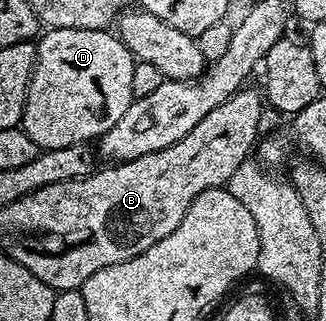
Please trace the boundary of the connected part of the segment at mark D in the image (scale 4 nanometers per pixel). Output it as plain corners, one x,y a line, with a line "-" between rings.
47,28
36,41
34,70
26,92
21,129
42,151
72,147
102,138
112,127
116,127
116,123
120,123
120,115
124,115
124,111
128,111
134,102
132,71
135,64
136,58
113,32
104,29

